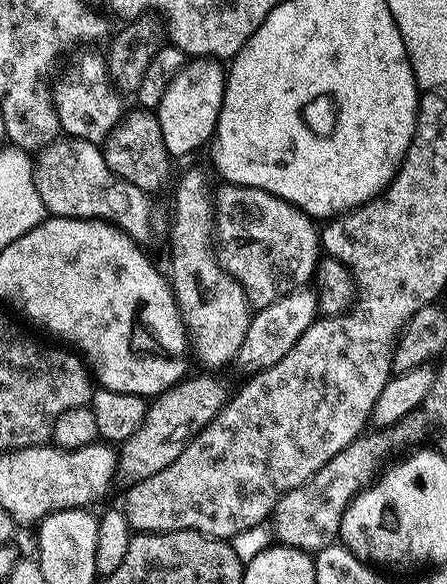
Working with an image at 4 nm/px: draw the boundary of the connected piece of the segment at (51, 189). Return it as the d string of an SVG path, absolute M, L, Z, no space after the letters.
M60 137L38 152L34 160L35 184L43 210L60 219L99 219L123 231L136 243L146 244L151 235L151 203L148 192L118 179L96 144L74 137Z

